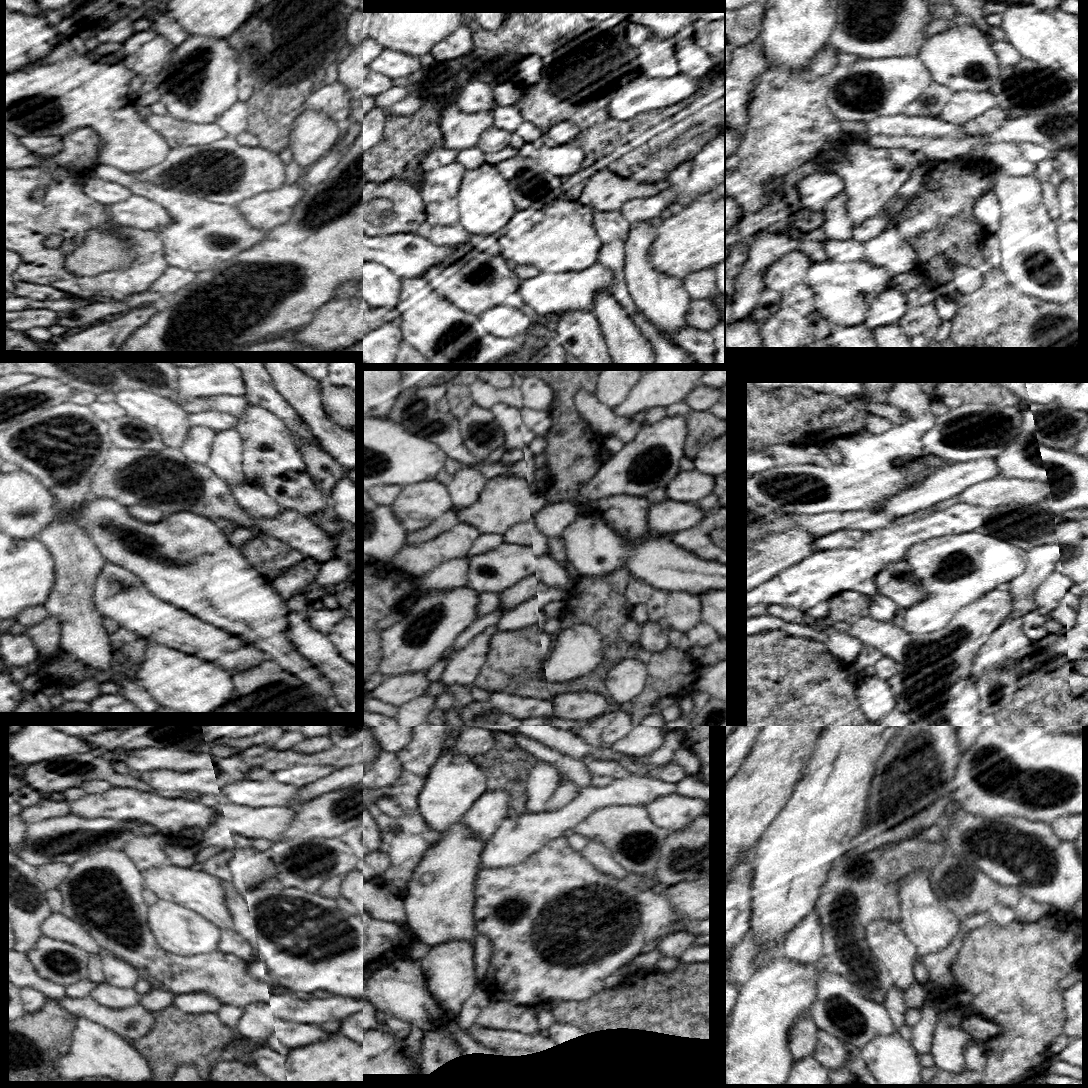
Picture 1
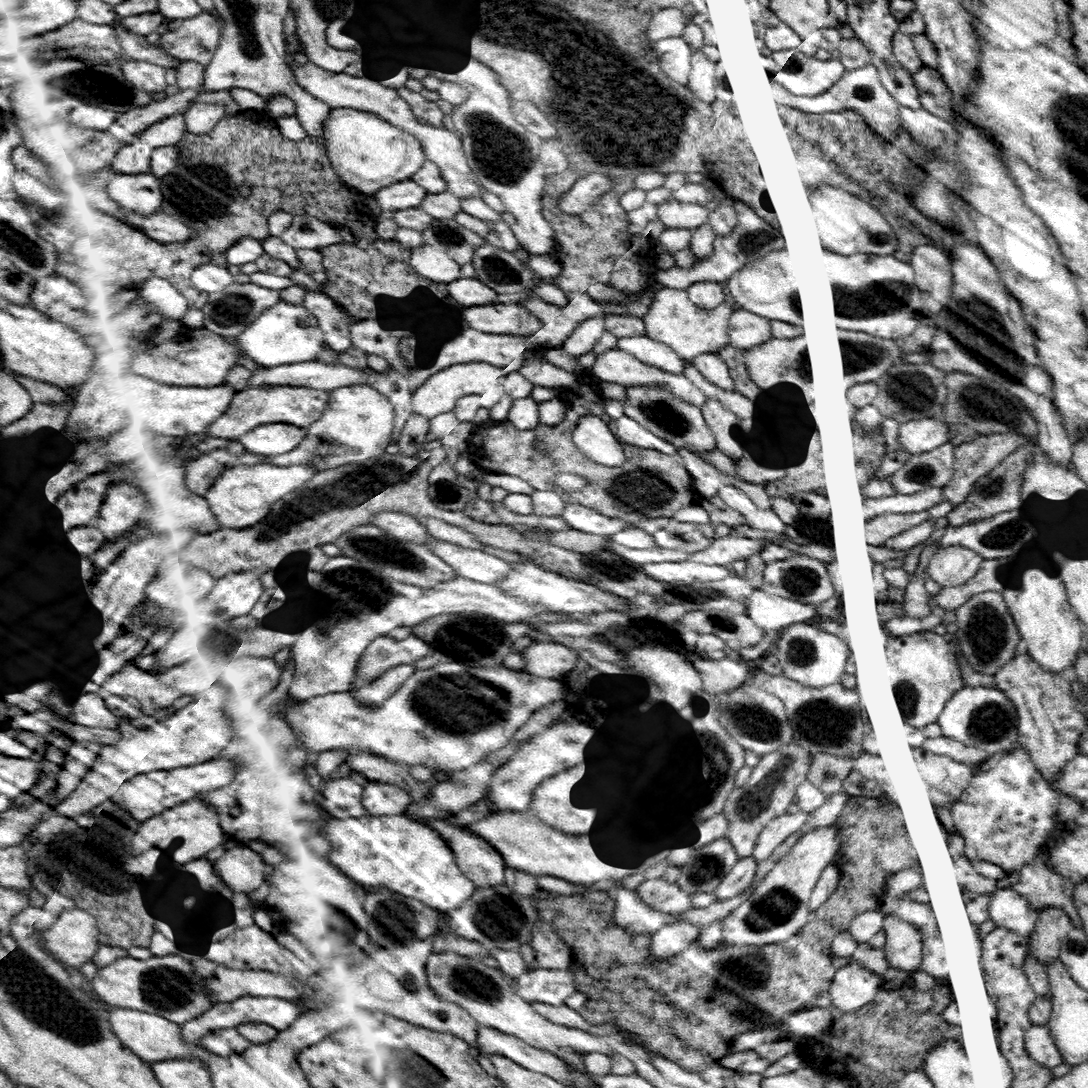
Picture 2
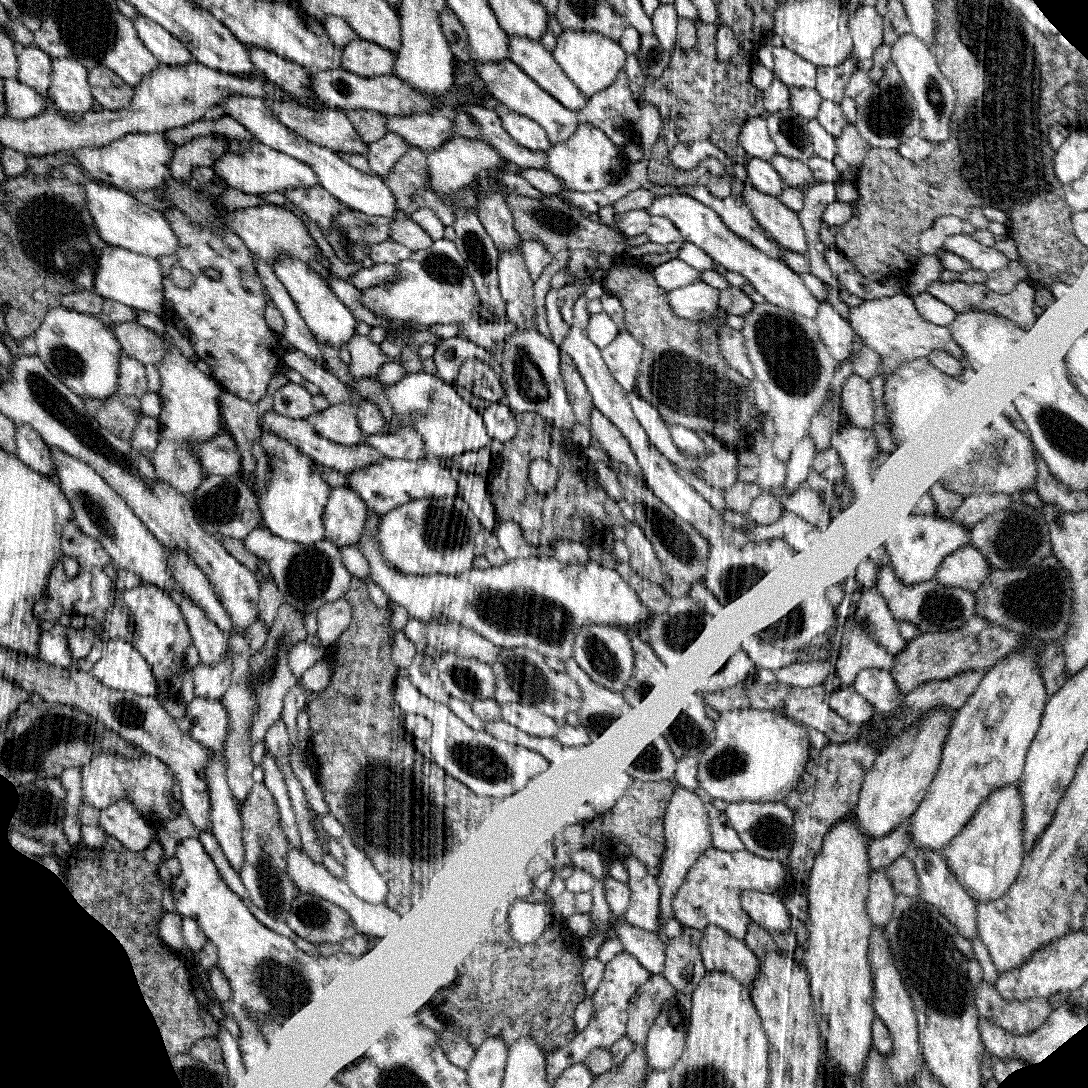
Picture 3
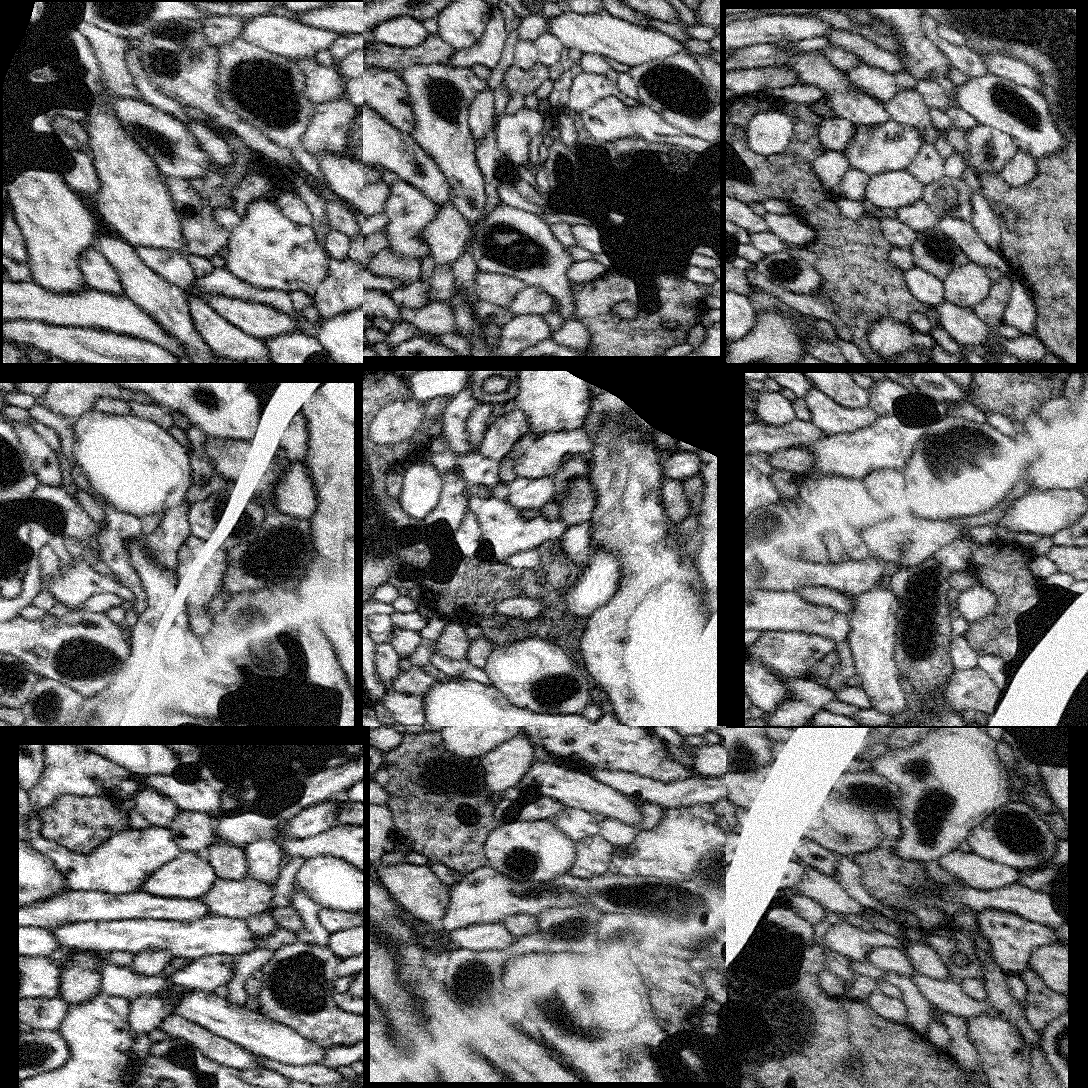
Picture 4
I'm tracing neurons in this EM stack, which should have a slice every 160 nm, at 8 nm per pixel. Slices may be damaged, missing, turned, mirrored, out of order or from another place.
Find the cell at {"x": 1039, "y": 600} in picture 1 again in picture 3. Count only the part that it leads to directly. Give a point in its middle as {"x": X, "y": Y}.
{"x": 53, "y": 650}

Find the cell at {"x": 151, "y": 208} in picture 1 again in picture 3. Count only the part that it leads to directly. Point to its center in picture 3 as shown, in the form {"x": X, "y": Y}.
{"x": 0, "y": 429}

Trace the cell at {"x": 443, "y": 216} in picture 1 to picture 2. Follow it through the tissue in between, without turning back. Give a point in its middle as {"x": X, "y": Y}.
{"x": 335, "y": 323}

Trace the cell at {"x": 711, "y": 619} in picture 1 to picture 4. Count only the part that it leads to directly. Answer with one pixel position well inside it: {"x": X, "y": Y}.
{"x": 606, "y": 36}

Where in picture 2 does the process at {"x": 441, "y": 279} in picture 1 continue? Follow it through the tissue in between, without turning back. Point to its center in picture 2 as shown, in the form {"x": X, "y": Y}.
{"x": 300, "y": 406}

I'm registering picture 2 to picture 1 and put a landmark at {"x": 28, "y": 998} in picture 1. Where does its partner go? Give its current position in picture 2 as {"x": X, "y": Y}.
{"x": 733, "y": 916}

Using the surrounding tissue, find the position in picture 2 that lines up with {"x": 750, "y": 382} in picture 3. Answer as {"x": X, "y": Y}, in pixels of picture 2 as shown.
{"x": 661, "y": 450}

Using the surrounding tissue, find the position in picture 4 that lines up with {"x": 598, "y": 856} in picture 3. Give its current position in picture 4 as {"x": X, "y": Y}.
{"x": 886, "y": 951}

